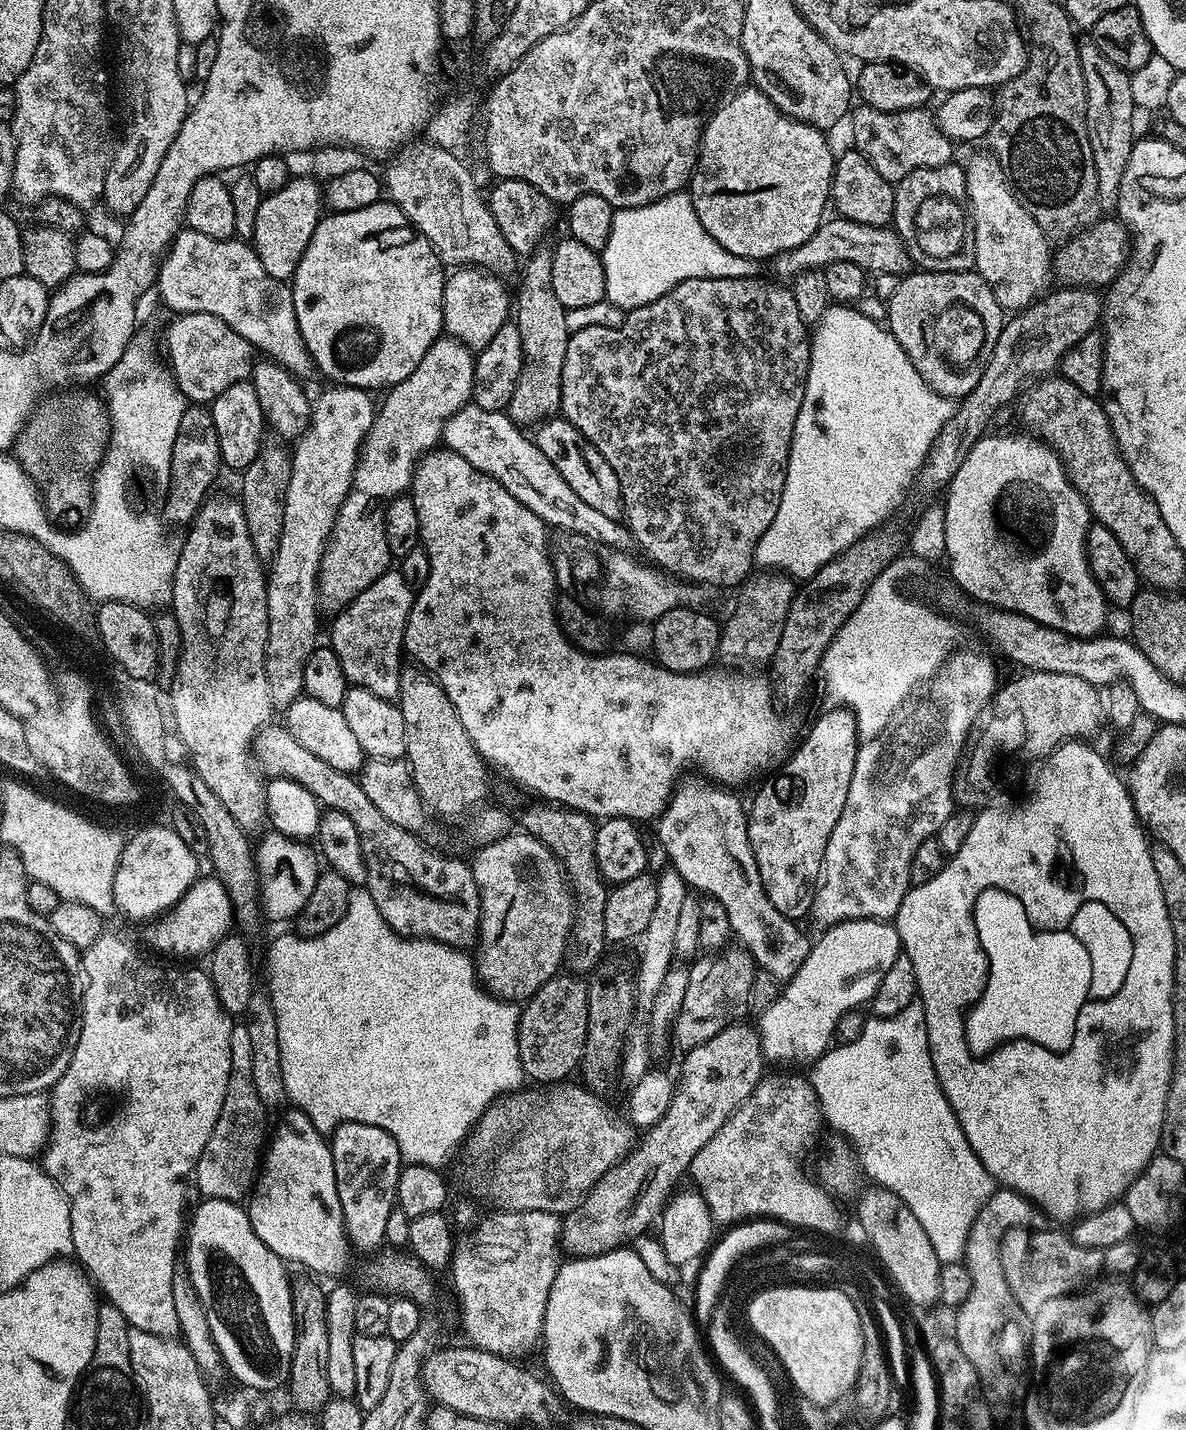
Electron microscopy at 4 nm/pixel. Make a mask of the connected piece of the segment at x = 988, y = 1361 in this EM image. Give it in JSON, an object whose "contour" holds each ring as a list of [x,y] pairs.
{"contour":[[[1003,1186],[997,1187],[993,1192],[992,1197],[986,1201],[980,1210],[978,1210],[976,1217],[974,1218],[972,1225],[968,1230],[968,1237],[966,1238],[966,1244],[964,1246],[964,1254],[962,1257],[962,1263],[966,1266],[966,1270],[970,1272],[970,1292],[966,1294],[966,1298],[960,1303],[960,1307],[955,1309],[954,1316],[956,1316],[956,1329],[954,1329],[954,1335],[958,1346],[962,1346],[962,1354],[966,1354],[966,1358],[970,1358],[970,1362],[974,1362],[974,1370],[978,1370],[980,1375],[980,1385],[983,1386],[989,1401],[995,1402],[1000,1396],[1000,1388],[1008,1388],[1011,1384],[1016,1384],[1020,1380],[1020,1371],[1025,1371],[1026,1368],[1026,1324],[1022,1319],[1022,1313],[1018,1302],[1014,1298],[1014,1294],[1010,1294],[1010,1286],[1006,1286],[1006,1274],[1002,1274],[1002,1258],[1000,1257],[1000,1242],[1005,1233],[1011,1228],[1033,1228],[1036,1230],[1044,1230],[1049,1227],[1050,1221],[1043,1212],[1039,1211],[1036,1205],[1030,1203],[1025,1196],[1020,1195],[1018,1192],[1012,1191],[1010,1188]]]}

